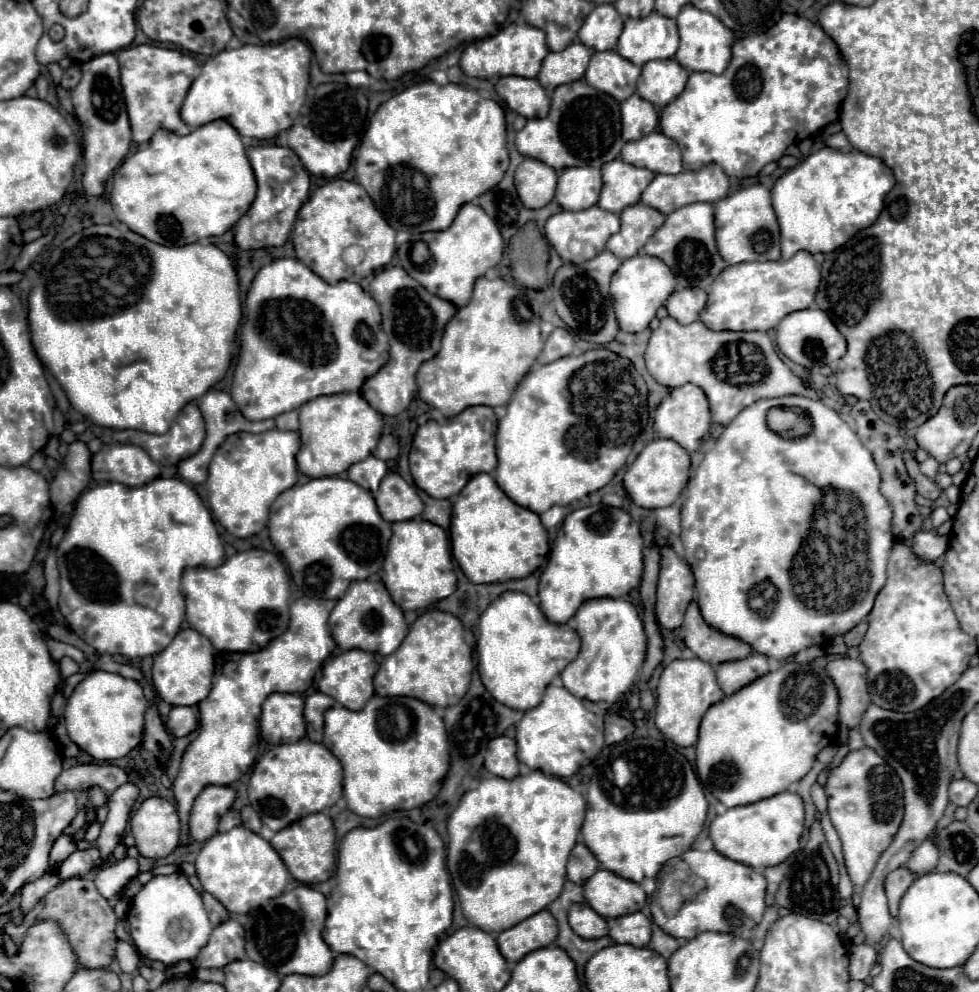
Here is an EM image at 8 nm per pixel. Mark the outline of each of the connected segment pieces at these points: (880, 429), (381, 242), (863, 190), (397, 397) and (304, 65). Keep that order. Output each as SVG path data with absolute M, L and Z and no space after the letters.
M859 400L853 408L851 408L851 416L855 420L855 430L861 438L861 442L865 444L865 448L869 448L869 452L875 458L875 464L881 472L881 492L883 496L889 500L889 504L893 506L893 534L897 540L907 540L911 538L917 530L921 530L923 526L923 516L919 512L919 506L915 504L915 484L907 474L905 462L903 462L903 452L905 452L905 436L901 430L897 430L895 426L883 422L873 408L869 406L869 402Z
M331 180L309 196L307 204L303 204L297 214L291 240L295 244L297 258L329 284L349 280L355 274L341 260L341 252L351 244L361 244L365 250L377 246L377 256L381 256L377 258L377 268L379 264L389 264L395 254L395 230L377 212L365 188L347 180Z
M821 148L819 152L813 152L809 158L787 170L773 186L773 210L779 220L781 228L781 258L789 260L795 252L805 250L809 254L829 254L833 248L843 246L849 242L861 228L871 226L877 216L883 210L883 200L887 192L893 188L895 178L891 170L873 156L867 156L859 150L853 150L849 154L837 152L833 148Z
M401 266L381 270L371 280L369 292L381 308L383 330L389 336L391 350L389 350L389 362L373 378L369 378L363 384L361 396L379 414L397 416L411 404L411 400L417 392L415 374L425 360L431 360L439 352L445 324L453 318L453 312L457 312L457 306L429 294Z
M289 38L283 42L251 46L245 44L237 50L223 50L215 58L209 58L201 68L201 74L189 88L189 94L181 106L181 120L191 126L203 126L213 120L227 120L241 136L257 138L257 140L271 140L279 132L293 126L295 118L299 116L301 106L305 104L307 86L309 86L309 62L311 62L311 48L307 42L299 38Z

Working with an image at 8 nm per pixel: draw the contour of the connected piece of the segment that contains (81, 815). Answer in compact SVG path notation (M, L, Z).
M87 809L79 811L71 824L64 830L64 833L69 836L73 836L78 830L80 830L86 824Z

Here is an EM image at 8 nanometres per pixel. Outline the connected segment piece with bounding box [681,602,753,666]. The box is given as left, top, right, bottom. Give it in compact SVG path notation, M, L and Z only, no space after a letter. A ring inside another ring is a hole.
M695 602L689 604L681 630L685 630L683 641L686 646L691 648L691 652L697 658L701 658L713 666L723 664L725 660L743 660L745 656L749 656L753 652L749 644L745 644L737 638L725 636L725 634L713 630L709 624L705 624Z

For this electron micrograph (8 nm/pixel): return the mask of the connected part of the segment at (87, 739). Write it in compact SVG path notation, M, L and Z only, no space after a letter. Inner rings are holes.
M95 670L87 674L65 706L65 724L69 738L95 760L117 760L127 756L143 738L143 716L147 710L147 700L139 682L111 674L105 670Z

